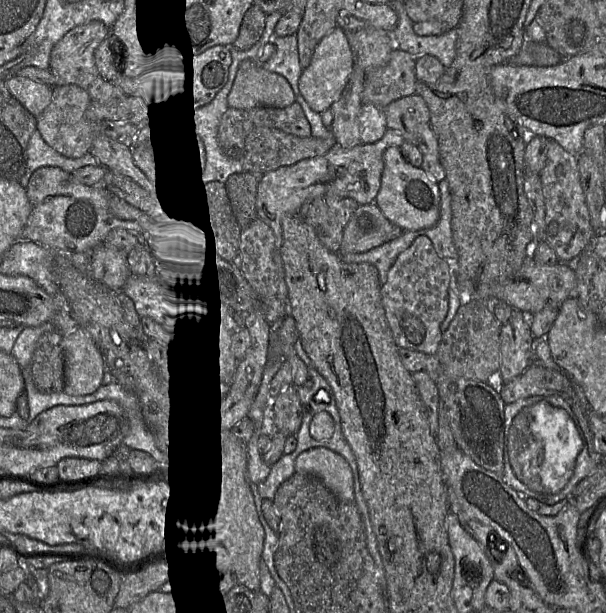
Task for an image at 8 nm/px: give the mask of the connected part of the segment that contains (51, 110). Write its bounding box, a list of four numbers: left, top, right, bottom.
[36,85,138,159]

